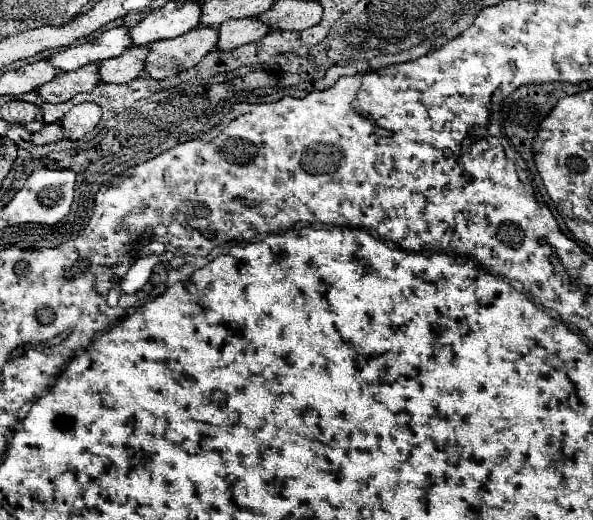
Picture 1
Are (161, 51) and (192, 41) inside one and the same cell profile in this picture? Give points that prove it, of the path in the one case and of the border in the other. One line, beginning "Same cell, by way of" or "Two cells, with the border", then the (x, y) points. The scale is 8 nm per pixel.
Same cell, by way of (176, 50)

